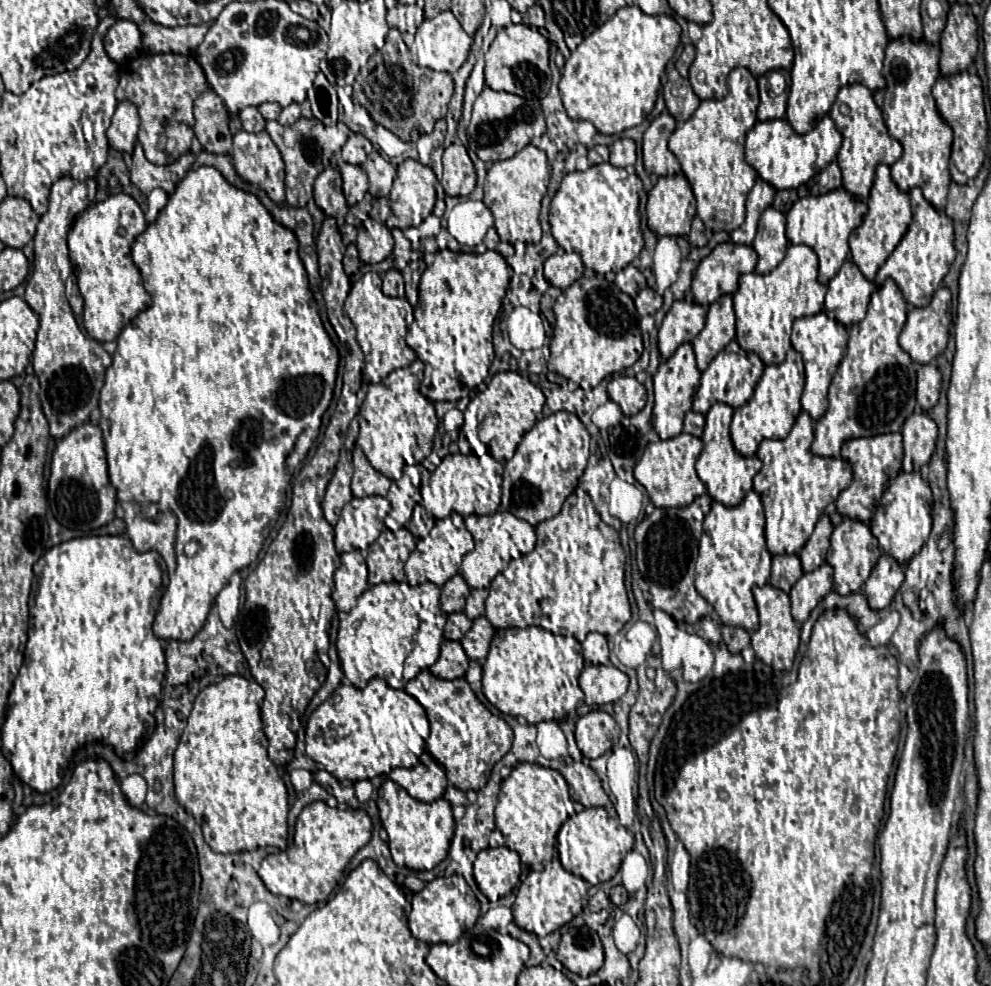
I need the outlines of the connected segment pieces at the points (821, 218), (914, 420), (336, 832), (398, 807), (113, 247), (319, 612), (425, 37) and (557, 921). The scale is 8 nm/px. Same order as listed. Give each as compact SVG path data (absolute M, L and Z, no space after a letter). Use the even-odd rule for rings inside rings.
M836 188L836 190L830 190L822 196L800 198L786 214L788 240L792 244L806 244L818 254L818 258L820 258L818 280L822 284L828 284L828 280L834 278L834 272L838 272L838 268L846 262L848 252L850 252L848 236L854 228L858 228L858 224L862 224L866 210L868 210L868 206L862 200L854 198L844 188Z
M922 410L912 412L904 426L902 426L902 436L904 436L904 470L920 470L932 456L934 446L936 446L936 436L938 428L936 422Z
M324 802L308 804L296 820L292 846L284 852L268 854L258 868L258 876L276 896L300 900L302 904L318 904L328 900L342 878L342 870L358 852L358 848L370 842L370 836L370 818L364 810L338 810L326 806Z
M388 778L382 782L378 790L378 810L382 826L388 832L388 846L392 860L398 868L432 870L446 858L454 834L454 818L452 808L444 798L438 798L434 802L420 802L412 798L402 786L398 786Z
M116 194L102 202L90 204L80 212L68 232L70 260L84 298L84 328L98 342L116 340L118 332L150 304L140 270L136 268L130 246L146 230L146 218L138 202L128 194Z
M342 408L338 414L335 411L314 458L300 470L298 478L302 478L302 482L296 482L294 486L288 518L270 544L264 560L246 578L244 612L240 612L234 622L238 644L250 666L250 674L266 690L262 724L270 742L268 756L276 766L286 766L294 758L297 732L301 728L300 715L326 680L326 668L318 654L326 653L330 645L328 629L336 612L331 597L333 576L339 562L336 556L340 555L335 549L334 528L322 516L320 504L328 478L338 464L344 432L348 422L352 421L346 414L348 412L342 412Z
M446 10L446 12L440 12L432 20L424 20L418 26L416 40L412 44L412 56L418 66L426 66L430 70L442 70L442 72L452 74L466 62L470 46L472 46L472 38L462 30L462 26L454 18L454 14L450 10Z
M554 858L542 872L530 872L526 880L522 882L516 902L512 904L512 914L514 922L532 934L544 936L566 922L570 922L574 916L578 916L588 903L587 883L582 878L575 876L572 872L564 870L560 860Z

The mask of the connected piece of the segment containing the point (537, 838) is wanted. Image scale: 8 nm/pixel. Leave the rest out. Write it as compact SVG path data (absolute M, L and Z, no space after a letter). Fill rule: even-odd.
M522 762L514 766L512 774L502 782L494 810L495 825L504 834L506 846L520 854L522 864L526 864L530 870L542 870L554 856L556 834L564 820L571 815L573 807L569 786L560 772Z

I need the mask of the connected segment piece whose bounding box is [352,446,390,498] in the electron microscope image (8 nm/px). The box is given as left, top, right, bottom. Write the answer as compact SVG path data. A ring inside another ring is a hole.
M356 446L354 448L354 460L352 460L352 466L354 466L354 476L352 476L352 494L356 498L362 498L362 496L386 496L388 494L388 488L390 488L390 480L386 476L382 476L380 472L376 472L370 462L366 460L364 452Z

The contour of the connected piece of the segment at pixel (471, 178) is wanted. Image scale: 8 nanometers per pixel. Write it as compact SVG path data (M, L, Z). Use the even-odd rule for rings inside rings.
M452 144L444 150L442 186L448 196L468 196L476 186L474 164L462 144Z

